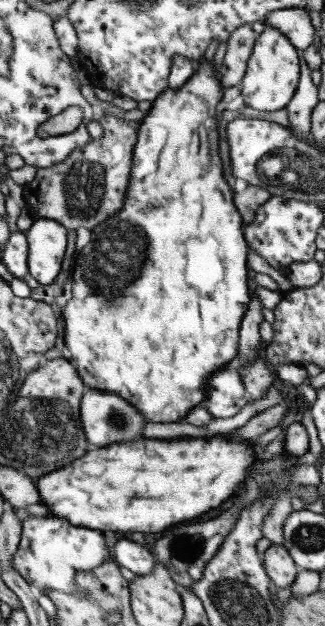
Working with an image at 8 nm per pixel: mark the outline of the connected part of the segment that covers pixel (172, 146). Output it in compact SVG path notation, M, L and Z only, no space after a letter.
M203 57L197 61L198 67L179 87L161 91L147 109L136 132L136 143L131 153L131 170L124 205L112 216L90 230L90 241L78 254L71 274L72 297L67 301L62 320L64 321L63 342L70 351L72 365L85 387L110 391L135 407L146 422L170 423L183 420L192 406L200 405L204 399L205 383L214 371L224 367L237 354L239 325L246 312L248 297L248 267L244 242L243 225L240 214L233 204L233 191L223 176L223 165L218 155L218 134L216 129L216 103L222 97L223 88L217 71Z

